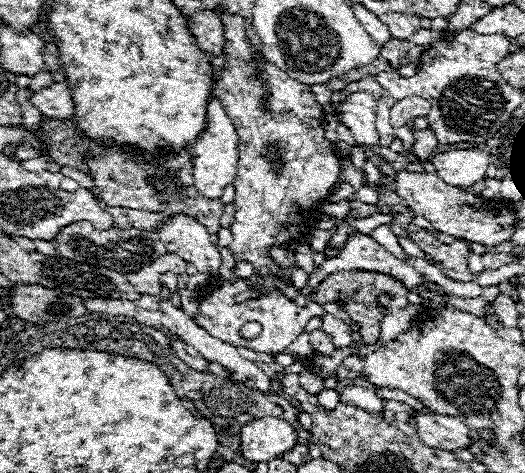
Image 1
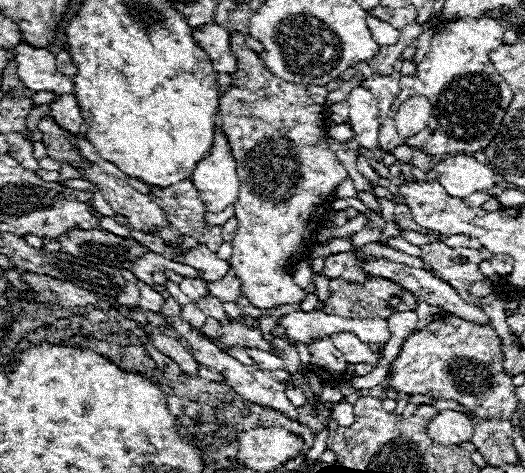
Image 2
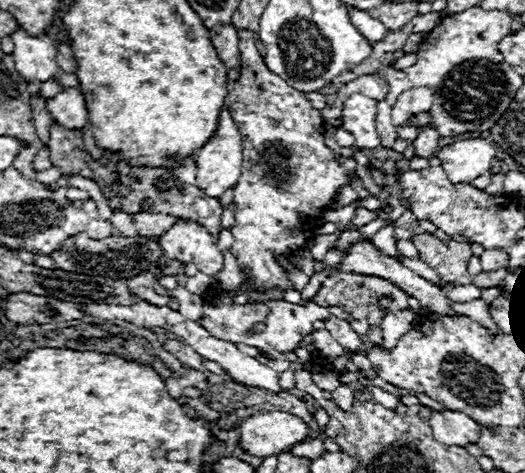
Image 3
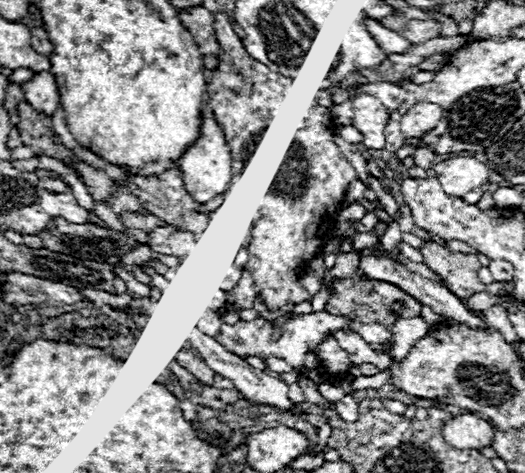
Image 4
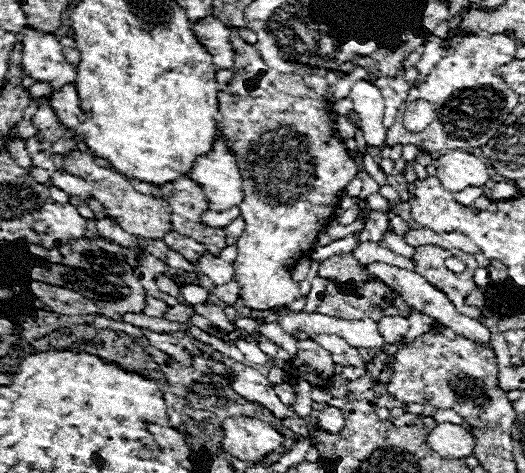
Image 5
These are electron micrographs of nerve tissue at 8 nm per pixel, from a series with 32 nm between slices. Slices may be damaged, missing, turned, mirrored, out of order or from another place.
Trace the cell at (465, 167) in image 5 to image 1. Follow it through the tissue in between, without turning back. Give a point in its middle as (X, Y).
(464, 168)

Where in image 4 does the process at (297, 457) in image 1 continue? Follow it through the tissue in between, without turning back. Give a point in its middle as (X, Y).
(309, 462)

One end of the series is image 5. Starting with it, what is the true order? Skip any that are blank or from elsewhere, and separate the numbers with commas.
5, 2, 4, 3, 1

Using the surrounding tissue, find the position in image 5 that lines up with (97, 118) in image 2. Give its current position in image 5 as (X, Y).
(95, 109)

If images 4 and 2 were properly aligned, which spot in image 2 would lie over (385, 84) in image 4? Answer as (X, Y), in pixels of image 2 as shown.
(378, 78)

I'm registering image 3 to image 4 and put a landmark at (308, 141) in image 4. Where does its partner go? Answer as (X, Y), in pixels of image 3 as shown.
(298, 142)

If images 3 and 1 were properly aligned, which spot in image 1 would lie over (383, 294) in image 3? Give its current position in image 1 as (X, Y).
(384, 291)

